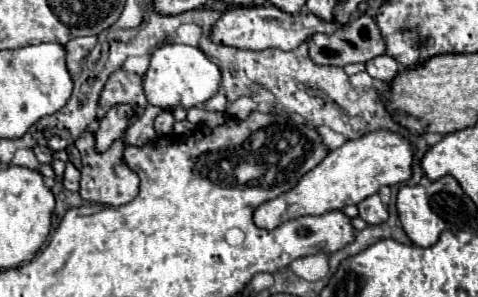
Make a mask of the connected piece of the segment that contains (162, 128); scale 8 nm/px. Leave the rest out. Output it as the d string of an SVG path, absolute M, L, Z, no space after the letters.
M160 112L154 120L154 130L158 136L166 136L172 134L172 124L174 124L174 116L170 112Z

